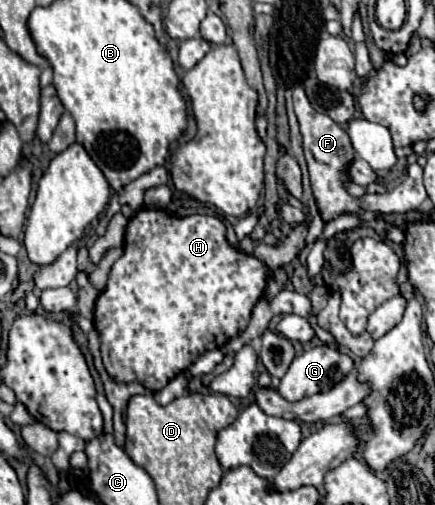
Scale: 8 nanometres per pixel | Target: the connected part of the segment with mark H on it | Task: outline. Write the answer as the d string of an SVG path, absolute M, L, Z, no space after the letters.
M142 206L128 220L124 254L114 262L106 288L94 306L94 326L100 334L106 372L116 382L138 382L150 392L162 390L198 356L212 348L222 348L246 330L252 308L266 292L266 274L268 268L262 260L228 244L226 226L220 218L208 214L178 218L162 208Z

